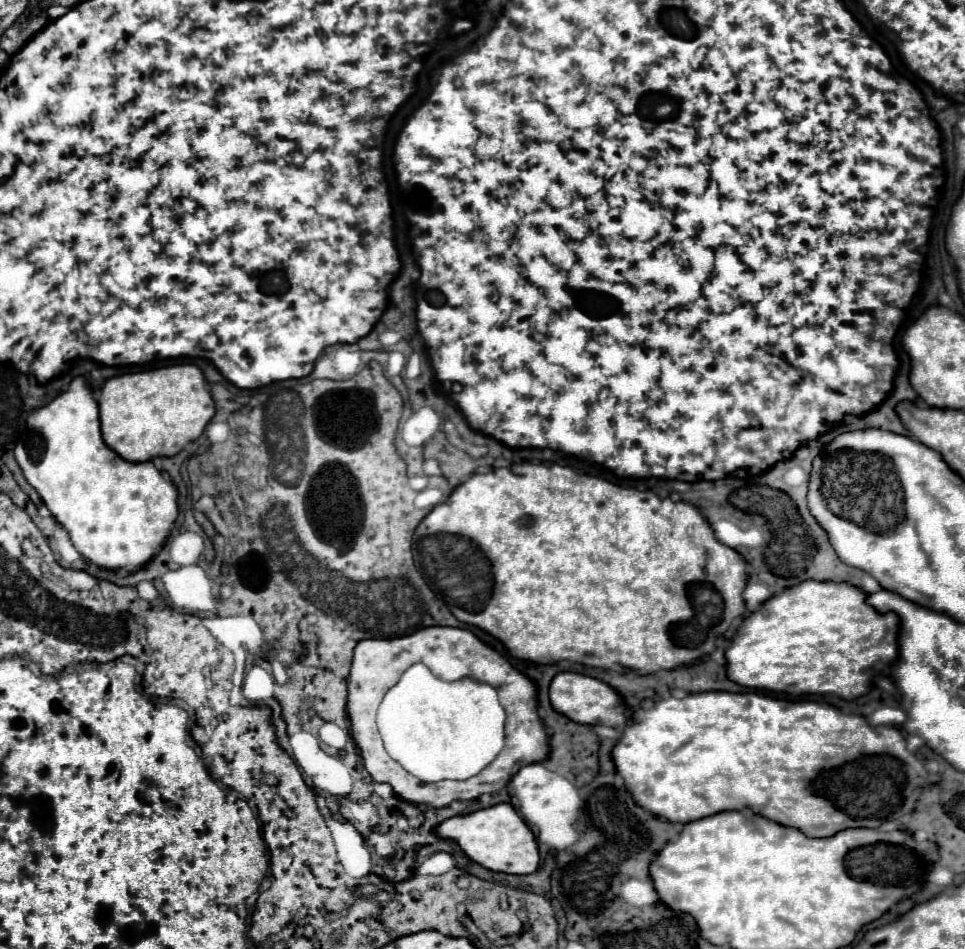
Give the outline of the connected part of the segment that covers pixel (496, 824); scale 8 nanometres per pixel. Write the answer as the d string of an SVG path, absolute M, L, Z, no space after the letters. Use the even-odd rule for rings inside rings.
M499 803L487 809L479 809L465 817L451 817L449 821L443 821L435 829L435 833L445 839L455 839L471 861L491 871L527 875L527 873L535 873L539 867L537 839L511 803Z

